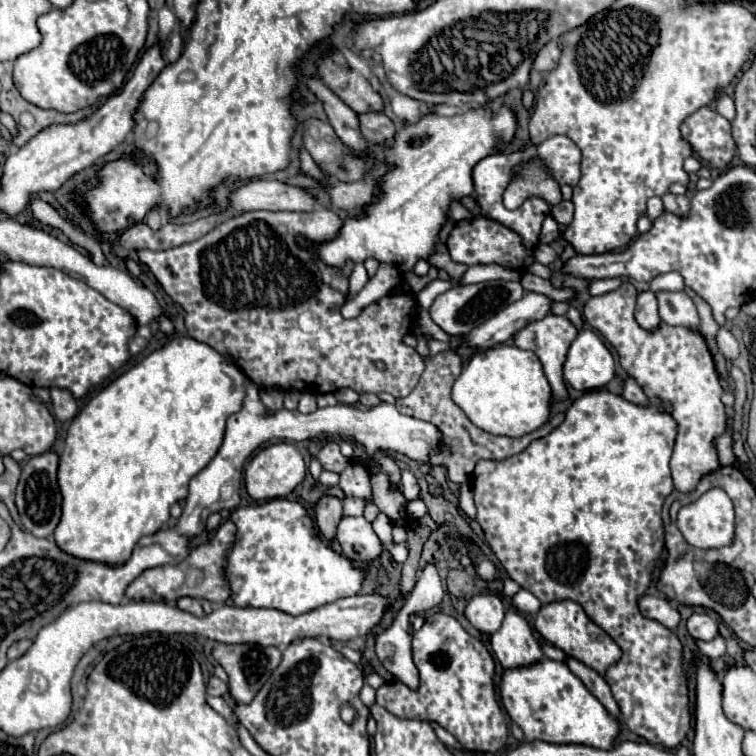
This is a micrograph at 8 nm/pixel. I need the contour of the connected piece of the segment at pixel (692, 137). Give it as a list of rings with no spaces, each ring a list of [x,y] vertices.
[[[703,106],[699,108],[695,114],[691,114],[683,126],[681,126],[681,134],[683,138],[691,144],[693,152],[697,156],[701,156],[701,160],[705,160],[709,166],[713,168],[727,168],[733,154],[735,154],[735,140],[731,136],[731,124],[729,120],[725,120],[717,110]]]

